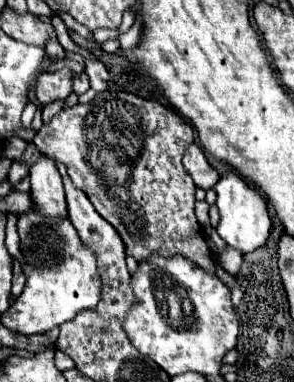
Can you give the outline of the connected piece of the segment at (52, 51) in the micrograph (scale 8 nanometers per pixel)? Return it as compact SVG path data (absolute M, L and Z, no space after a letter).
M49 40L45 46L46 53L50 57L51 62L55 62L55 59L61 59L65 57L65 50L57 40Z

